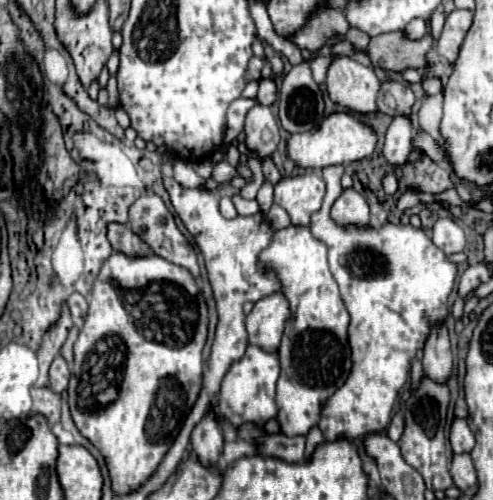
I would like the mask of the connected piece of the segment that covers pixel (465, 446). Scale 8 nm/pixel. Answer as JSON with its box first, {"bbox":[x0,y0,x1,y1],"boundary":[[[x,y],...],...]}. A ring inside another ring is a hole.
{"bbox":[450,419,474,453],"boundary":[[[454,419],[450,427],[450,445],[454,453],[470,453],[474,447],[474,433],[470,431],[466,419]]]}

